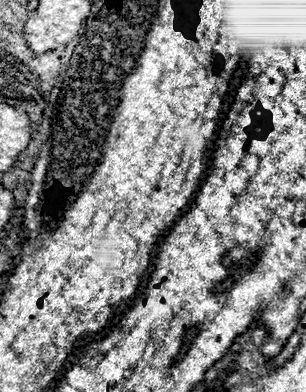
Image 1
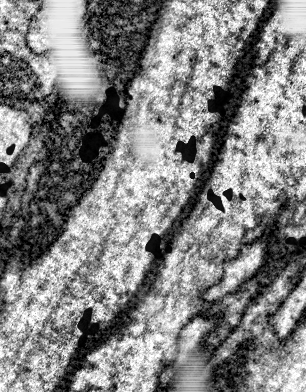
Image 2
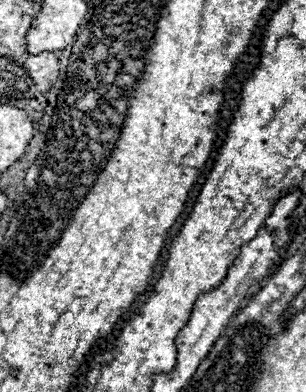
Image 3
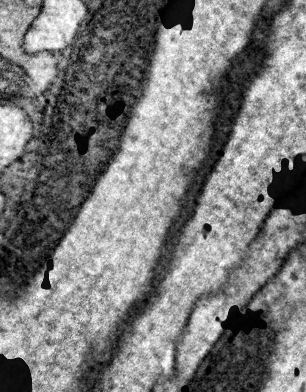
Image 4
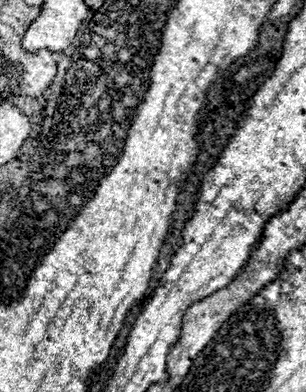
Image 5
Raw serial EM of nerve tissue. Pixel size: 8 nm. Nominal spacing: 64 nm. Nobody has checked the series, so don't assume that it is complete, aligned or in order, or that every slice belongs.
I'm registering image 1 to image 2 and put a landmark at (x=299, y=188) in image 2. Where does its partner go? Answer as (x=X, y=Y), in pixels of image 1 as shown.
(x=298, y=183)

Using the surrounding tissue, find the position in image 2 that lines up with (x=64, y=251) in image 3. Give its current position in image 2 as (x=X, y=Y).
(x=64, y=251)

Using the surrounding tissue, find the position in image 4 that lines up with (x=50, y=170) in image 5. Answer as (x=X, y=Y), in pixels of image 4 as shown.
(x=52, y=171)

